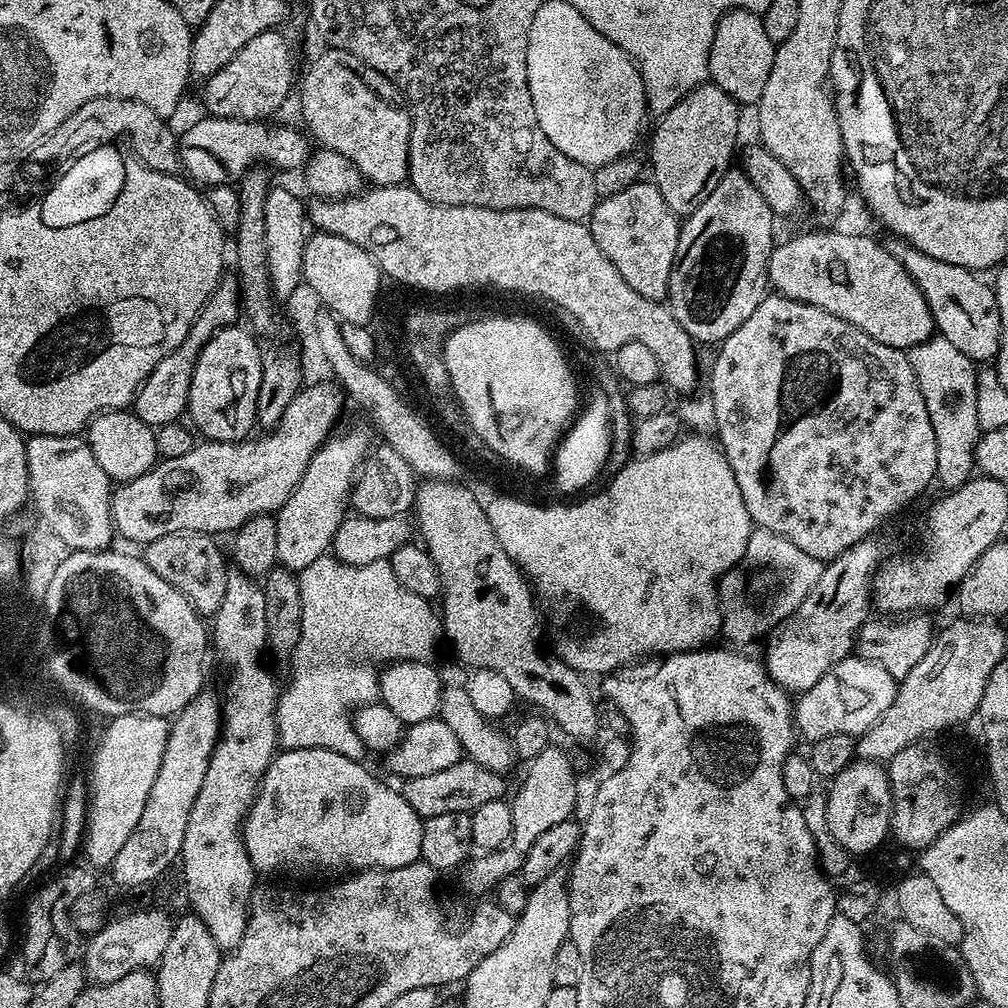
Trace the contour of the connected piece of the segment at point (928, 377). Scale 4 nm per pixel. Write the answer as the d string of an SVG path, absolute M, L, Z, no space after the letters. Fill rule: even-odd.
M939 334L910 348L907 353L938 444L937 479L946 486L945 489L958 488L973 471L975 448L982 435L978 426L978 370L975 361Z

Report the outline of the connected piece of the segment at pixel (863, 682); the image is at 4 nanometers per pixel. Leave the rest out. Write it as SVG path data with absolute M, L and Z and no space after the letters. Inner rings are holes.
M860 654L847 656L842 662L838 662L810 690L799 693L794 704L794 727L801 737L805 736L808 742L821 740L830 734L846 734L853 738L859 738L863 732L870 730L886 710L890 710L890 702L894 702L898 681L890 678L886 670L875 660L869 660Z

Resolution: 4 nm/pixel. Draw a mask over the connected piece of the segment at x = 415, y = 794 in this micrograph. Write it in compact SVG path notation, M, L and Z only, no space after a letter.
M461 758L458 762L454 762L454 766L446 766L446 770L437 770L435 774L422 774L422 778L404 780L402 795L421 818L451 812L470 814L478 806L483 806L485 802L505 799L504 780L505 777L501 773L486 770L486 766L478 762Z

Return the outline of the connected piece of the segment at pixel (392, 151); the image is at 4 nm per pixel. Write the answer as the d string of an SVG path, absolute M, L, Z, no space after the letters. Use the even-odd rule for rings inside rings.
M329 47L323 51L309 66L308 73L305 76L303 73L298 88L300 112L304 115L303 127L313 141L321 140L319 143L323 147L344 154L361 172L365 181L376 186L403 185L408 179L408 151L412 129L409 109L404 106L399 108L398 105L383 100L364 81L364 63L354 58L354 54Z

